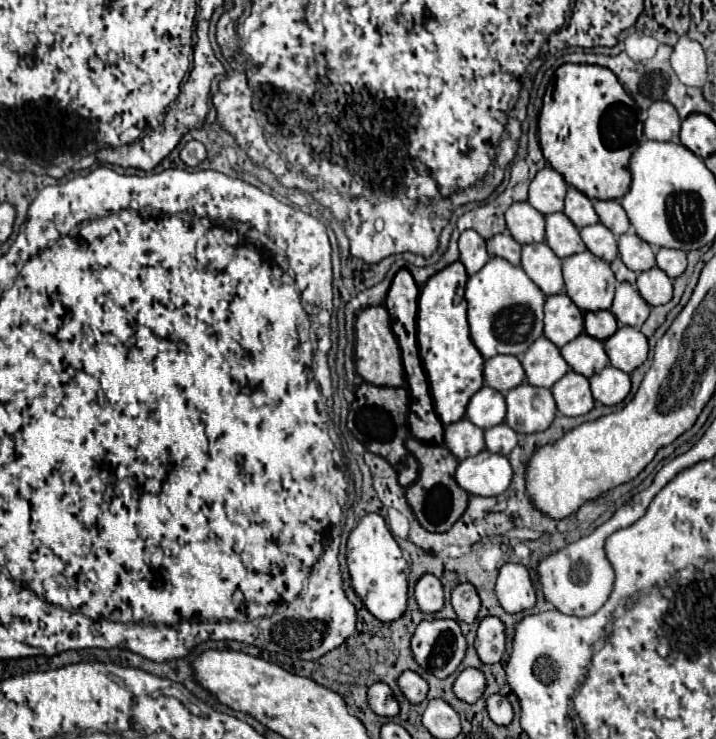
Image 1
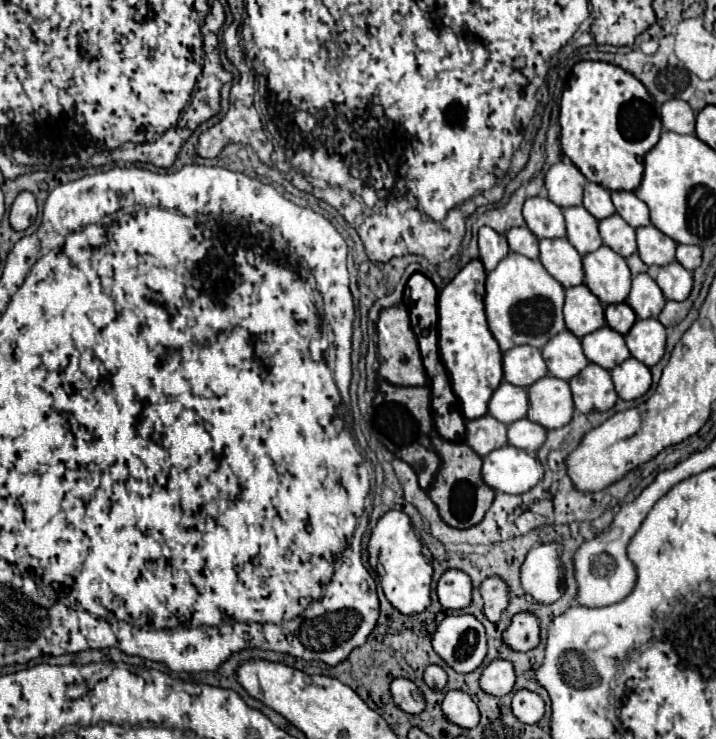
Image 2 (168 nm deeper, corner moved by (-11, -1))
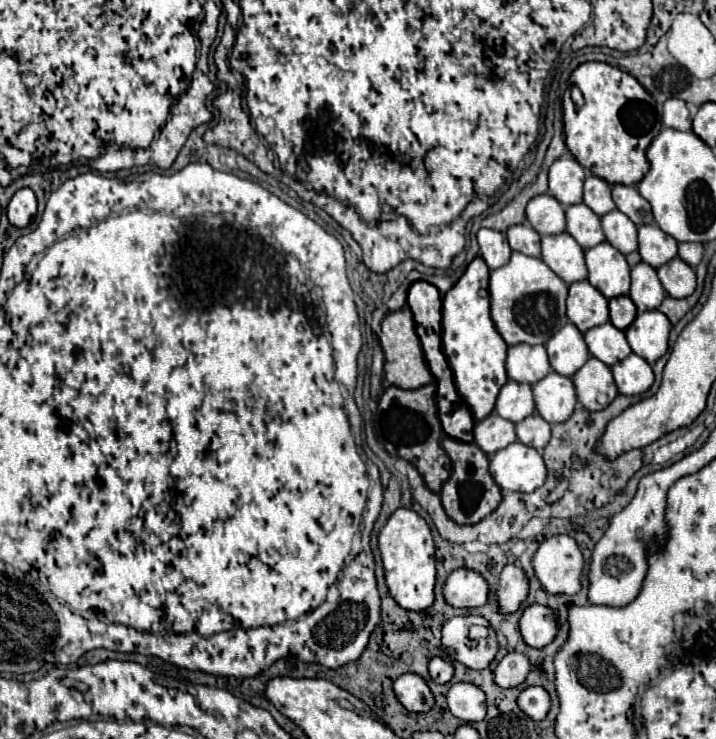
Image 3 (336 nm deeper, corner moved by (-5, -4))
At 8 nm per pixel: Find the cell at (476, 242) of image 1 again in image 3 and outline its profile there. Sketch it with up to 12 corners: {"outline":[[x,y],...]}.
{"outline":[[494,229],[478,231],[480,255],[490,269],[510,259],[510,245]]}

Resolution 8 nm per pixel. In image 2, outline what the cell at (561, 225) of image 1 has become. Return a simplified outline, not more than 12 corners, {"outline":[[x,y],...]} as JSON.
{"outline":[[566,208],[566,238],[582,256],[602,246],[598,220]]}

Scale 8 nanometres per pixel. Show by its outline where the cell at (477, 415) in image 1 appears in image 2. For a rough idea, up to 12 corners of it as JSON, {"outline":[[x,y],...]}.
{"outline":[[502,382],[488,414],[512,424],[528,414],[528,392]]}

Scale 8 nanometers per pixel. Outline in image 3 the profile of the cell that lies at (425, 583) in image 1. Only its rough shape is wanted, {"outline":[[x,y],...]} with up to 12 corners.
{"outline":[[456,569],[446,577],[450,607],[480,607],[488,599],[482,575]]}

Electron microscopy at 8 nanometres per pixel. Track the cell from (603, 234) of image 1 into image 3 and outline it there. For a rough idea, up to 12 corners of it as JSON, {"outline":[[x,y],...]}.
{"outline":[[618,209],[600,217],[606,241],[622,255],[638,249],[636,225]]}

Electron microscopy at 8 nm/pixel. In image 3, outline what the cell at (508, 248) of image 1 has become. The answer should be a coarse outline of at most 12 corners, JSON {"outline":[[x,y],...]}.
{"outline":[[528,223],[510,227],[512,251],[540,257],[540,235]]}

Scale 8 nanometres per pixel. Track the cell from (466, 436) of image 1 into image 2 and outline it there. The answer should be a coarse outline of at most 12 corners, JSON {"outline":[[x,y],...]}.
{"outline":[[490,414],[466,422],[466,442],[482,458],[508,444],[508,426]]}

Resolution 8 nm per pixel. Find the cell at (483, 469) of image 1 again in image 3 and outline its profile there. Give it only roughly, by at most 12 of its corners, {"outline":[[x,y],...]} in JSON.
{"outline":[[510,443],[490,459],[502,491],[532,493],[546,479],[542,455]]}

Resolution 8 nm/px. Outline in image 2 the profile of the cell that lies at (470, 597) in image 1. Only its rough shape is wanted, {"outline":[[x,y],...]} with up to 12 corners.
{"outline":[[500,576],[482,582],[484,614],[498,622],[510,604],[508,584]]}

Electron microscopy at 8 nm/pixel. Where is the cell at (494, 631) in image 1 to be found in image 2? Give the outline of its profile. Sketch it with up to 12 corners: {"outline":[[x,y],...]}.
{"outline":[[520,612],[504,632],[516,652],[540,644],[540,620]]}

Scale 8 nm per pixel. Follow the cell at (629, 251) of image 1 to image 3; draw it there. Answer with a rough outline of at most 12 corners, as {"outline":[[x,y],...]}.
{"outline":[[638,227],[638,251],[658,269],[676,257],[678,243],[660,227]]}

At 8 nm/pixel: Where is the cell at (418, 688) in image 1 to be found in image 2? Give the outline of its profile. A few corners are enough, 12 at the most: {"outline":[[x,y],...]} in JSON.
{"outline":[[432,664],[424,670],[424,682],[432,690],[442,690],[448,674]]}

